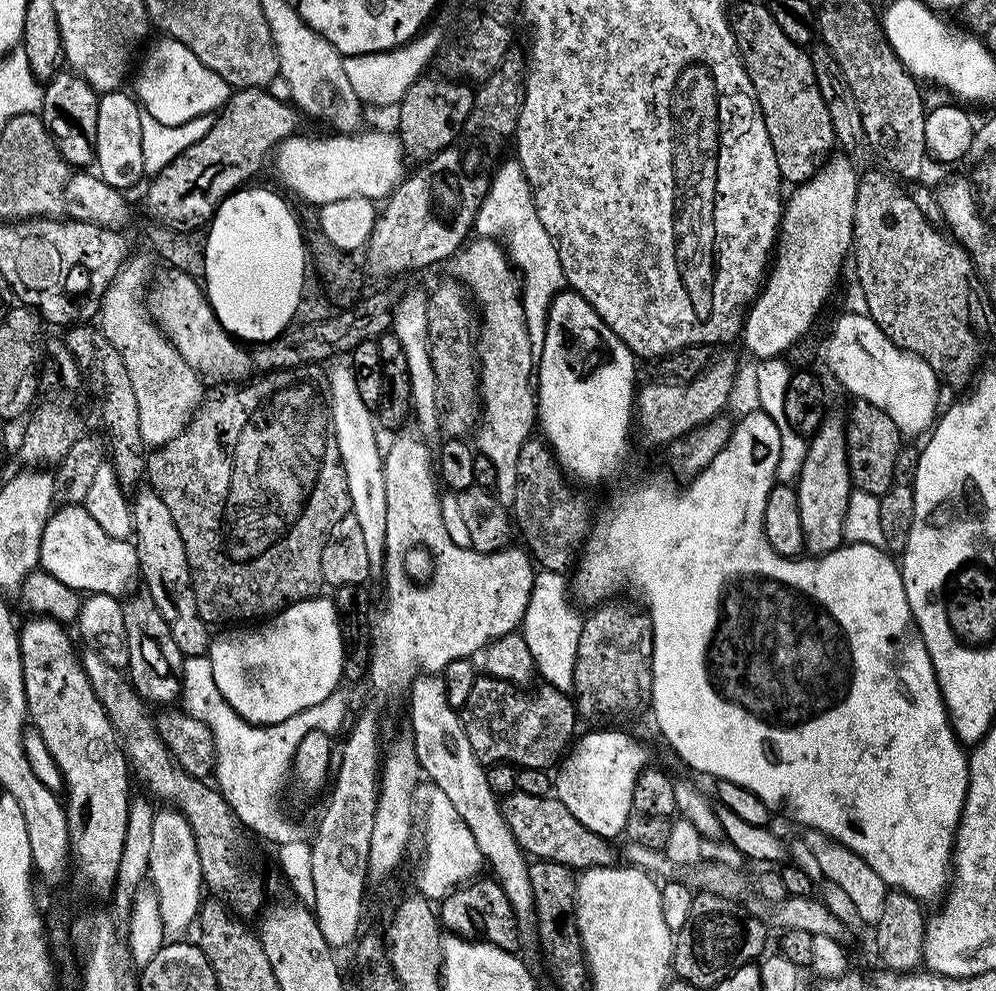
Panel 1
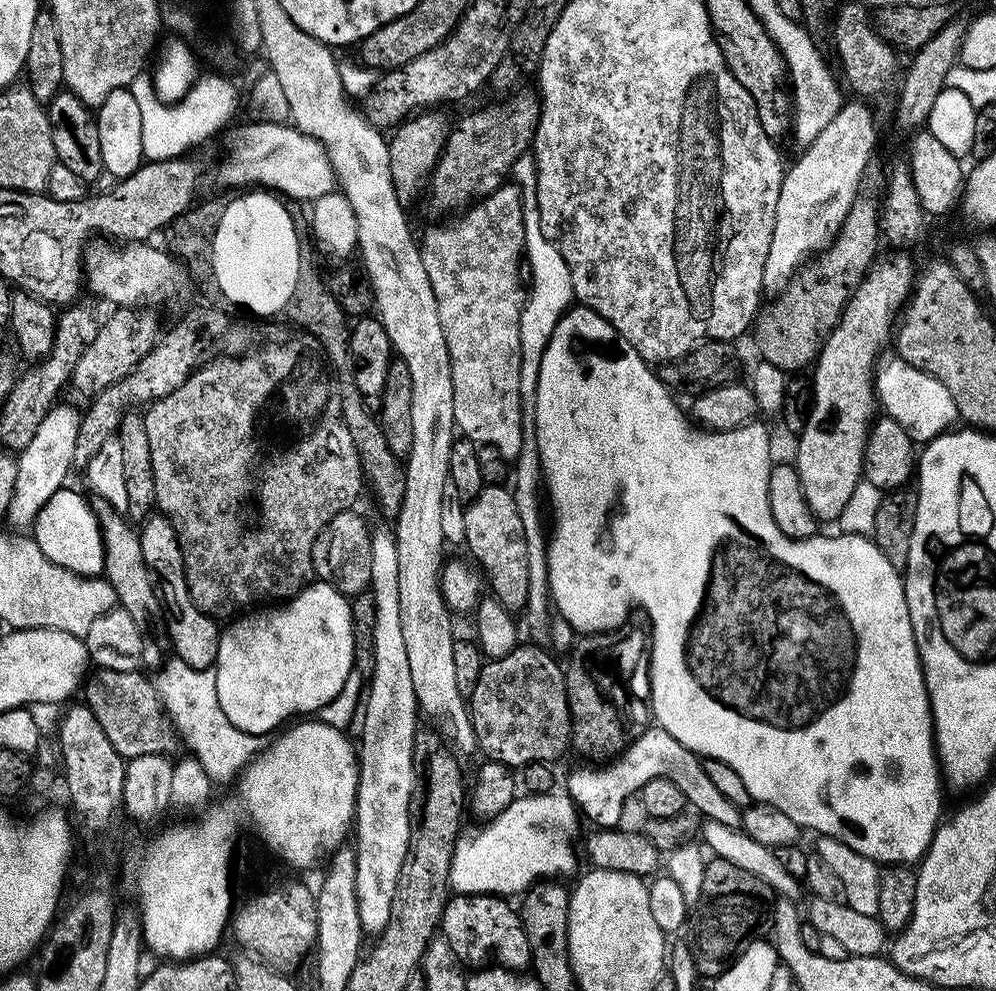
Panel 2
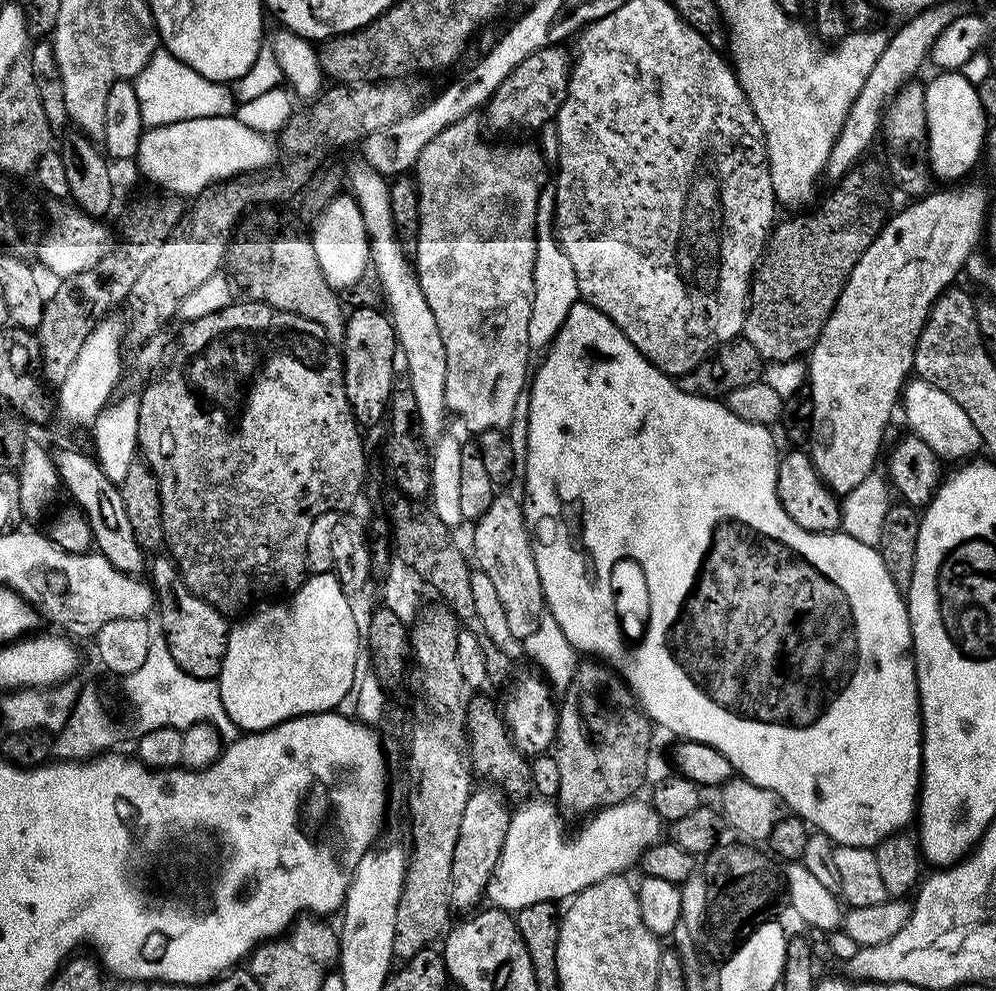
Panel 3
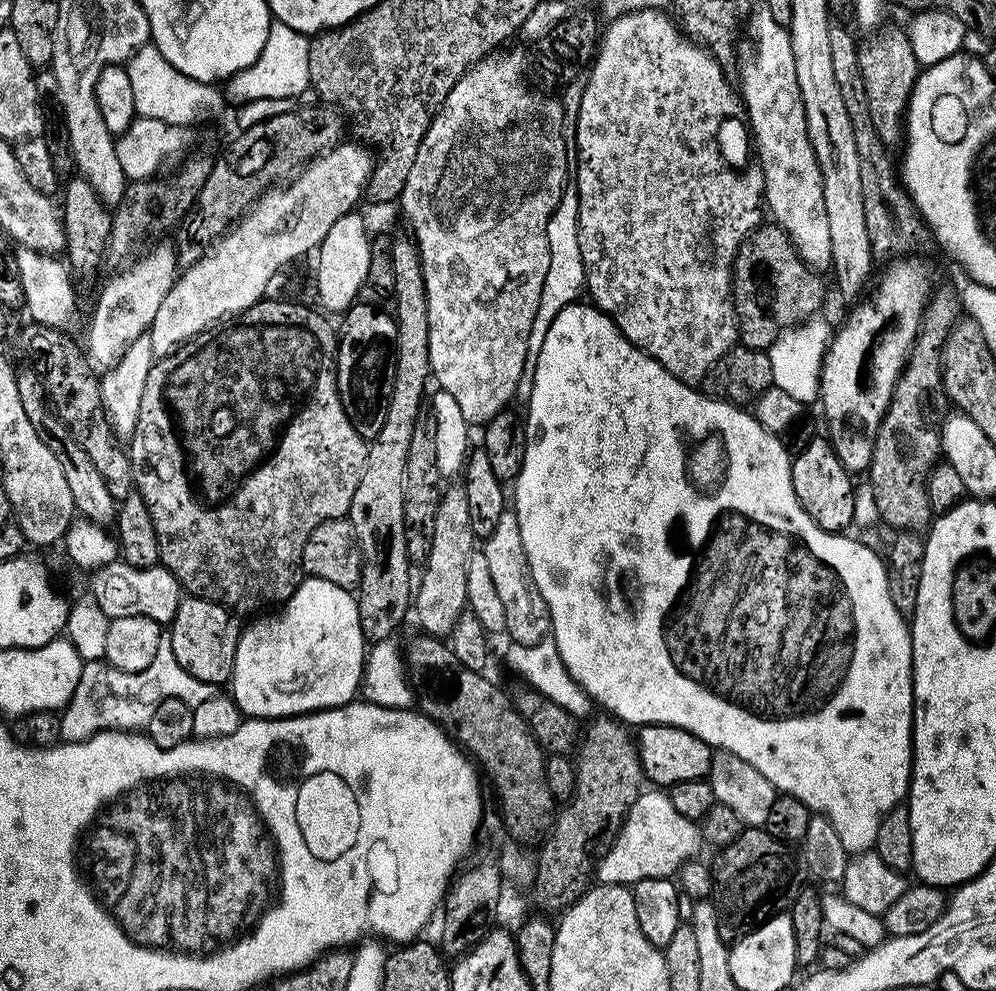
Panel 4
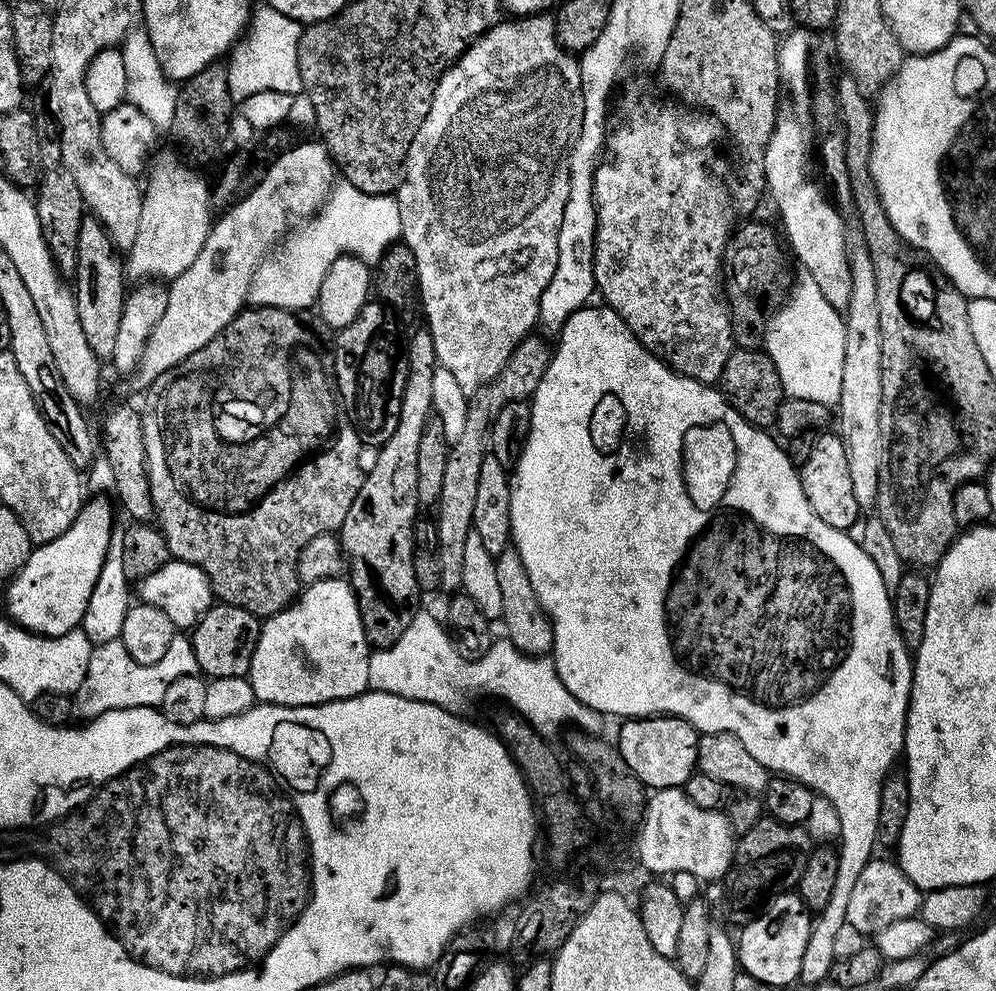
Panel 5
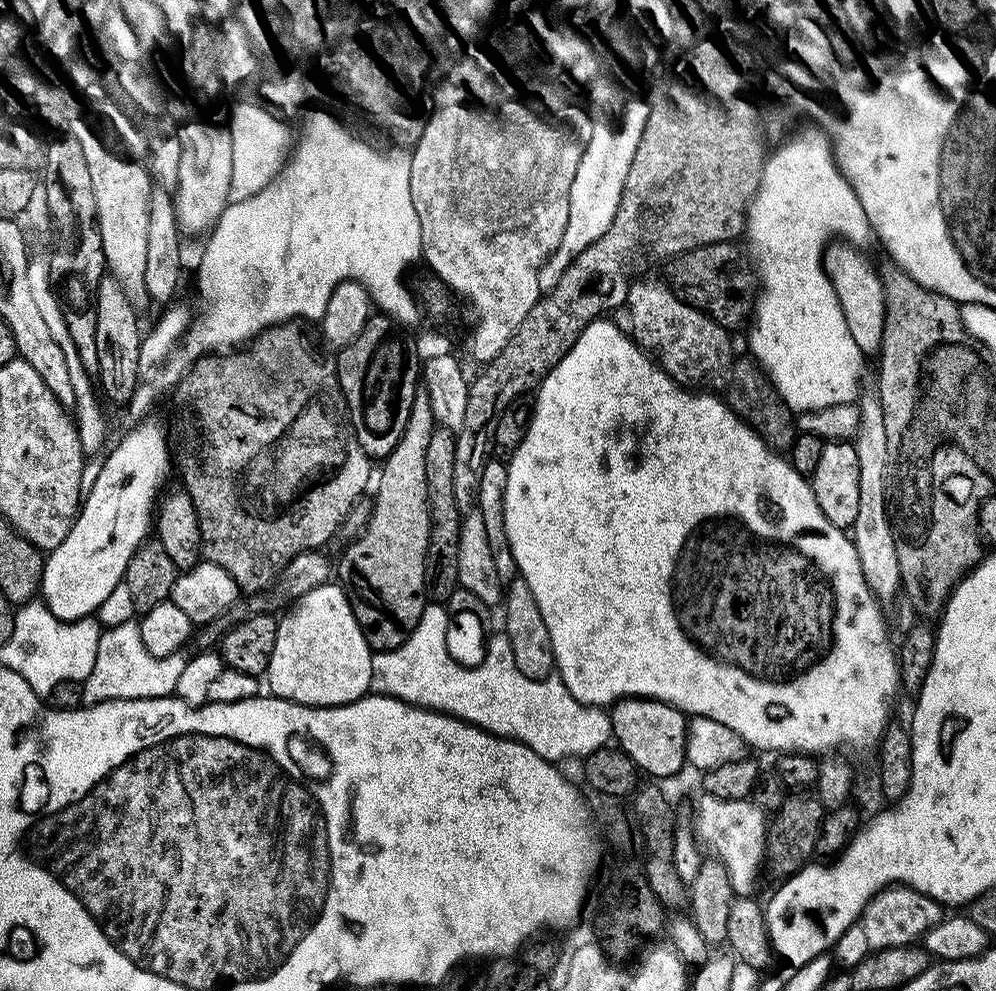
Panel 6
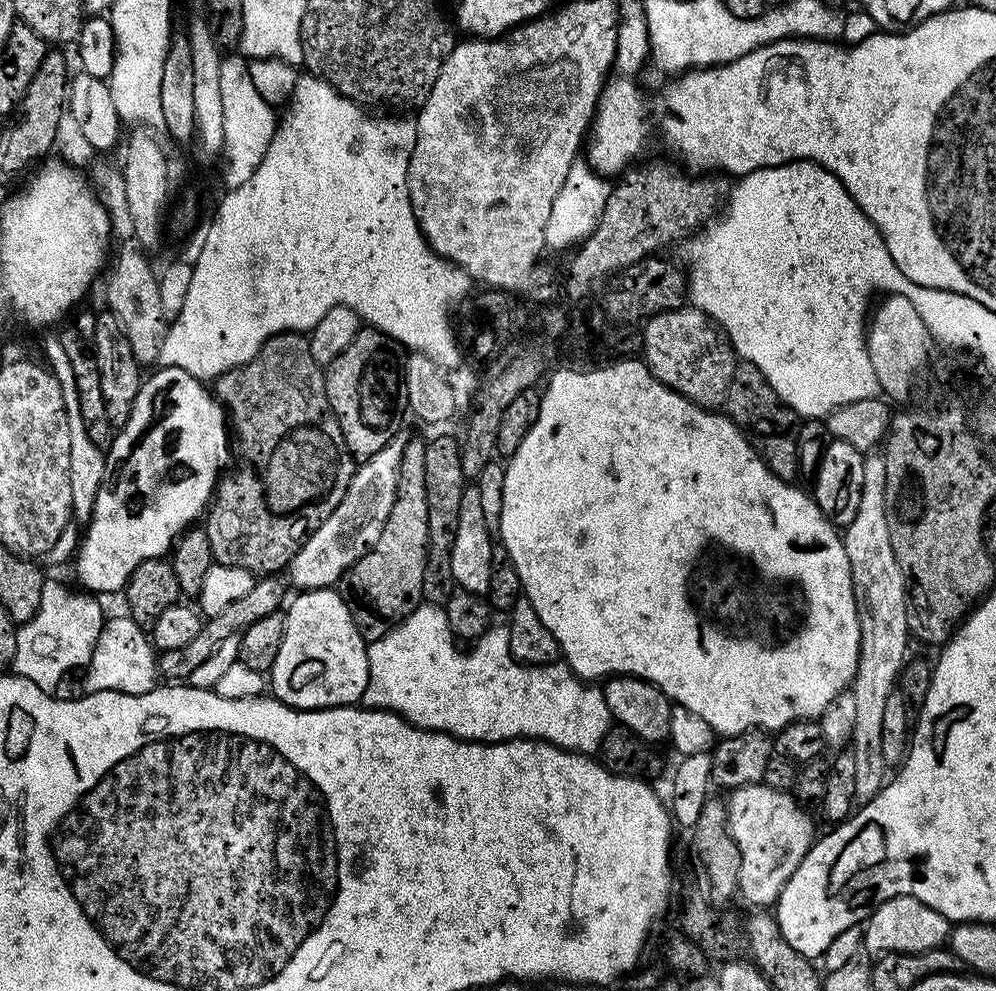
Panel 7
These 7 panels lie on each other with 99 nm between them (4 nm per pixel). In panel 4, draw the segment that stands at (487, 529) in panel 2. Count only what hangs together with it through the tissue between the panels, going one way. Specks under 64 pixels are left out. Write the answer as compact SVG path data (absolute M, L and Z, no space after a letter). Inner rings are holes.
M505 510L502 518L498 518L498 526L494 526L494 534L483 541L482 550L506 613L504 632L509 636L508 640L513 644L534 646L548 638L552 630L550 610L530 572L530 562L526 558L526 546L522 546L522 530L518 527L515 511Z

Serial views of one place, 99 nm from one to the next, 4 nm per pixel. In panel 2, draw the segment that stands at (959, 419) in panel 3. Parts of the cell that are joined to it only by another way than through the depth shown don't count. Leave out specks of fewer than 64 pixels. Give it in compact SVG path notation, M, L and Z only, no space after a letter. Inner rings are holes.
M891 359L885 364L883 361L874 373L879 407L890 418L894 418L894 422L898 422L902 430L906 430L913 442L927 442L949 431L955 425L952 423L957 423L958 420L950 390L946 390L946 386L942 386L938 378L910 366L905 360Z

